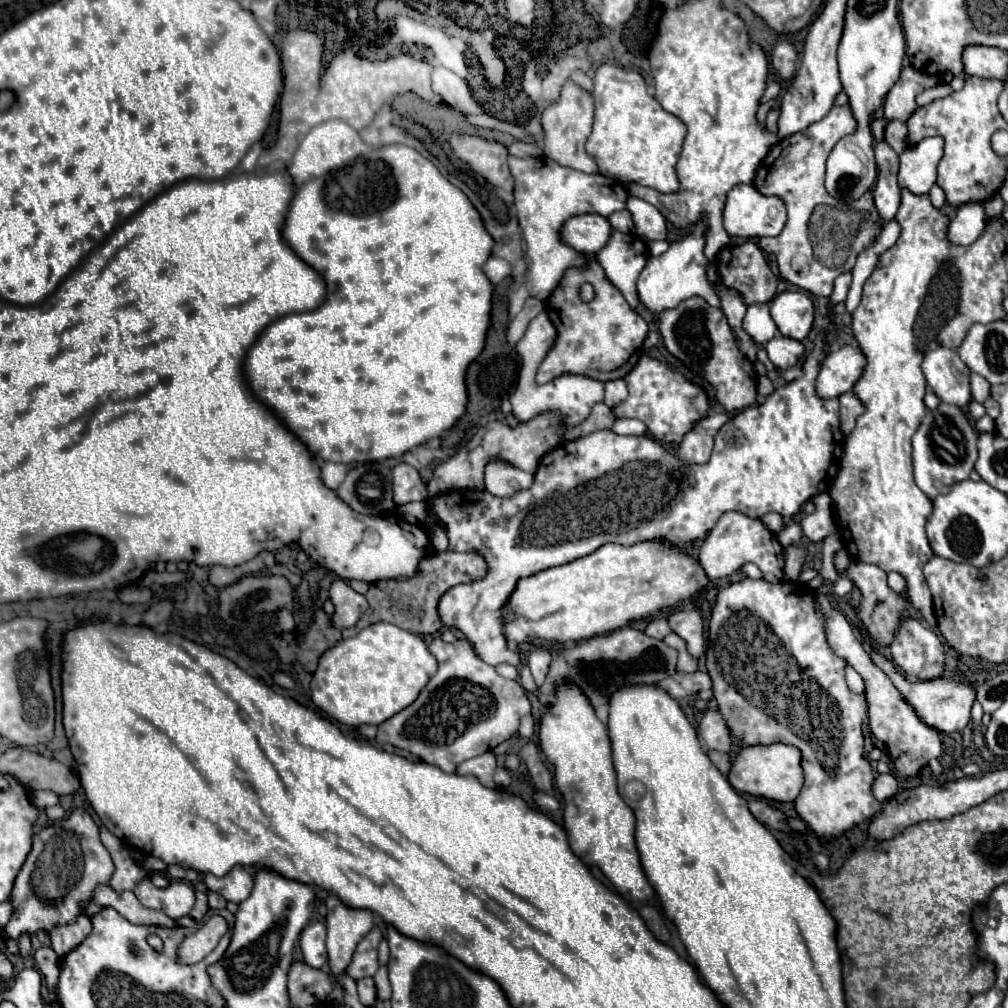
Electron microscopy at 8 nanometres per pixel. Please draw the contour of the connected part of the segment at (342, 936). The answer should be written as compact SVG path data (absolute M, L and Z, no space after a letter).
M334 894L326 898L326 926L328 926L328 960L334 976L344 974L350 956L354 954L356 944L372 930L372 912L370 910L352 910L344 906Z

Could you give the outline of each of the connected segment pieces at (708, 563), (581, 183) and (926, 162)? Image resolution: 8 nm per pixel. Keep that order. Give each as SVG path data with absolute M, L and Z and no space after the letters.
M726 512L718 520L718 524L710 530L704 544L700 546L698 562L710 580L720 580L720 578L732 576L746 562L754 562L764 572L764 580L778 582L784 578L784 556L782 556L780 542L762 524L762 520L746 518L740 512Z
M508 156L508 166L510 172L514 176L514 206L518 212L518 224L522 230L522 240L526 242L526 258L528 258L528 270L526 270L526 280L528 280L528 288L530 294L540 298L542 302L546 300L546 296L550 296L550 292L554 290L554 284L558 284L558 280L562 278L562 272L574 264L574 260L578 260L578 252L568 248L566 244L560 242L560 226L576 214L600 214L600 216L610 216L616 210L624 210L626 200L628 200L628 192L626 188L612 180L606 178L602 174L584 174L566 166L560 166L558 162L550 160L550 158L516 158L516 156Z
M926 138L900 154L898 186L924 196L936 184L936 166L942 158L942 138Z

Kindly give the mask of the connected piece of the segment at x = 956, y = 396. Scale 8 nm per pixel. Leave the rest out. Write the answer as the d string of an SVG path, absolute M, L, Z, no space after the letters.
M936 348L926 354L922 372L928 388L946 404L964 408L970 402L970 370L950 348Z

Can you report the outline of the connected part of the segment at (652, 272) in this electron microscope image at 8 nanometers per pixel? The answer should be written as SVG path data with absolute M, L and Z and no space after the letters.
M700 222L698 226L692 228L692 232L682 238L680 242L674 242L664 254L656 256L656 258L648 258L644 270L640 272L638 276L638 282L636 282L636 290L638 290L638 298L640 302L652 312L652 314L660 314L664 310L672 310L676 308L682 300L690 298L692 294L694 296L702 296L712 308L718 308L720 306L720 300L718 296L714 294L708 278L706 278L706 266L708 266L708 260L704 256L704 222Z

